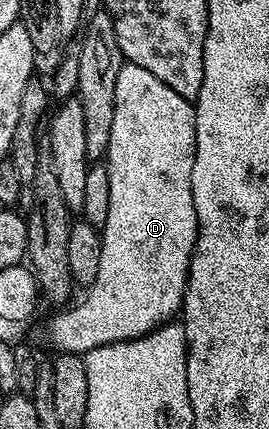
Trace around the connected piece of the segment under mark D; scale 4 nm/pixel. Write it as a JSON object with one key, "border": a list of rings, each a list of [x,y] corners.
{"border":[[[124,63],[124,64],[122,64],[122,66],[121,66],[121,67],[120,67],[120,75],[116,75],[116,91],[115,91],[115,92],[114,92],[114,110],[113,110],[113,111],[112,111],[112,135],[111,135],[111,136],[110,136],[110,138],[109,138],[109,139],[108,139],[108,147],[107,147],[107,148],[106,148],[106,155],[105,155],[105,158],[104,158],[104,164],[105,164],[105,167],[106,167],[106,170],[107,170],[107,171],[108,171],[108,219],[107,219],[107,220],[106,220],[106,221],[105,221],[105,222],[104,222],[104,224],[103,224],[103,225],[102,225],[102,226],[101,226],[101,227],[100,227],[100,232],[101,232],[101,234],[102,234],[102,250],[101,250],[101,251],[100,251],[100,271],[96,271],[96,279],[95,279],[95,280],[94,280],[94,282],[93,282],[93,283],[92,283],[92,284],[91,284],[91,285],[90,285],[90,286],[88,286],[88,288],[87,288],[87,289],[86,289],[86,290],[85,290],[85,293],[86,293],[86,298],[84,298],[84,299],[83,299],[83,301],[82,301],[82,302],[80,302],[80,303],[79,303],[79,305],[78,305],[78,306],[76,306],[76,307],[75,307],[75,309],[70,309],[70,308],[67,308],[67,309],[66,309],[66,310],[65,310],[65,311],[62,311],[62,312],[66,312],[66,311],[67,311],[67,313],[62,313],[62,314],[60,314],[60,315],[59,315],[59,317],[54,317],[54,318],[52,318],[52,319],[51,319],[51,321],[50,321],[50,322],[48,322],[48,323],[47,323],[47,325],[46,325],[46,337],[47,337],[47,339],[48,339],[48,340],[50,340],[50,345],[51,345],[51,347],[52,347],[52,348],[54,348],[54,351],[57,351],[57,352],[58,352],[58,353],[77,353],[77,354],[79,354],[79,355],[85,355],[85,354],[86,354],[86,353],[87,353],[87,352],[88,352],[88,351],[92,351],[92,350],[93,350],[93,349],[95,349],[95,348],[96,348],[96,347],[104,347],[104,346],[105,346],[105,345],[111,345],[111,344],[112,344],[112,343],[120,343],[120,342],[121,342],[121,341],[131,341],[131,340],[132,340],[132,339],[136,339],[136,338],[137,338],[137,337],[143,337],[143,335],[145,335],[145,333],[151,333],[151,332],[152,332],[152,331],[153,331],[153,330],[154,330],[154,329],[157,329],[157,328],[158,328],[158,326],[160,326],[160,325],[164,325],[164,324],[167,324],[167,323],[170,323],[170,322],[173,322],[173,321],[174,321],[174,320],[175,320],[175,318],[177,318],[177,317],[178,317],[178,316],[179,316],[179,313],[180,313],[180,310],[181,310],[181,307],[182,307],[182,297],[183,297],[183,295],[185,295],[185,294],[186,294],[186,280],[187,280],[187,279],[188,279],[188,271],[189,271],[189,270],[190,270],[190,256],[192,256],[192,255],[193,255],[193,254],[194,254],[194,240],[196,240],[196,239],[197,239],[197,238],[198,238],[198,220],[197,220],[197,219],[196,219],[196,207],[195,207],[195,206],[194,206],[194,204],[193,204],[193,203],[192,203],[192,163],[193,163],[193,162],[194,162],[194,156],[195,156],[195,155],[196,155],[196,119],[195,119],[195,118],[194,118],[194,107],[193,107],[193,104],[191,104],[191,102],[189,102],[189,101],[185,101],[185,100],[184,100],[184,98],[183,98],[183,97],[181,97],[181,96],[180,96],[180,95],[176,95],[176,91],[172,91],[172,87],[168,87],[168,83],[160,83],[160,79],[156,79],[156,75],[152,75],[152,71],[148,71],[148,70],[147,70],[147,69],[145,69],[145,68],[144,68],[144,67],[136,67],[136,66],[135,66],[135,65],[132,65],[132,64],[129,64],[129,63]]]}

